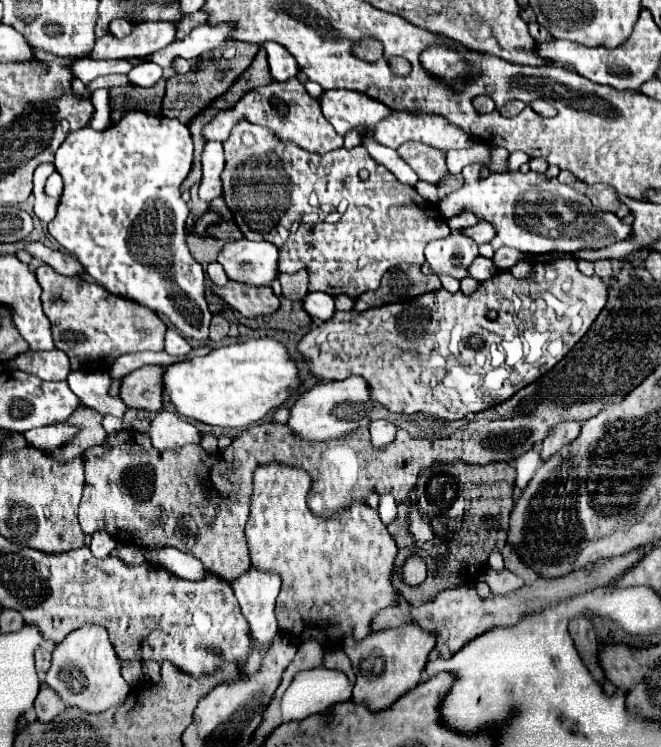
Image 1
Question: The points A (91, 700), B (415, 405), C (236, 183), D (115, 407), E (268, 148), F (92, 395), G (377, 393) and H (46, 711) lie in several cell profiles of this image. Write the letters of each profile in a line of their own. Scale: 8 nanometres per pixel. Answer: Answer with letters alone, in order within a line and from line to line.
A
B G
C E
D F
H

